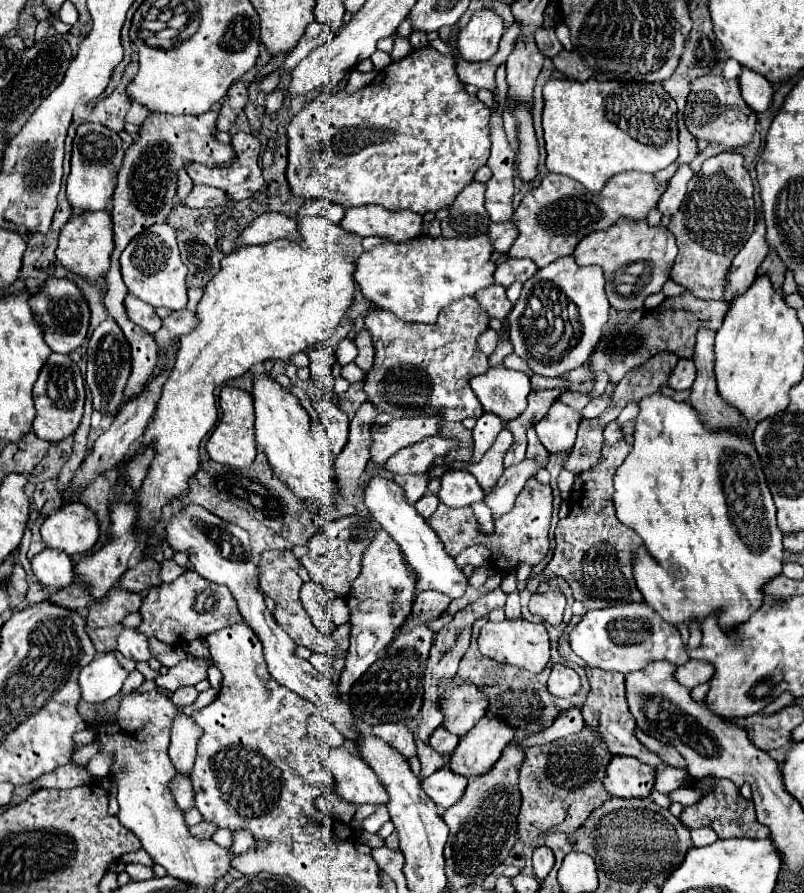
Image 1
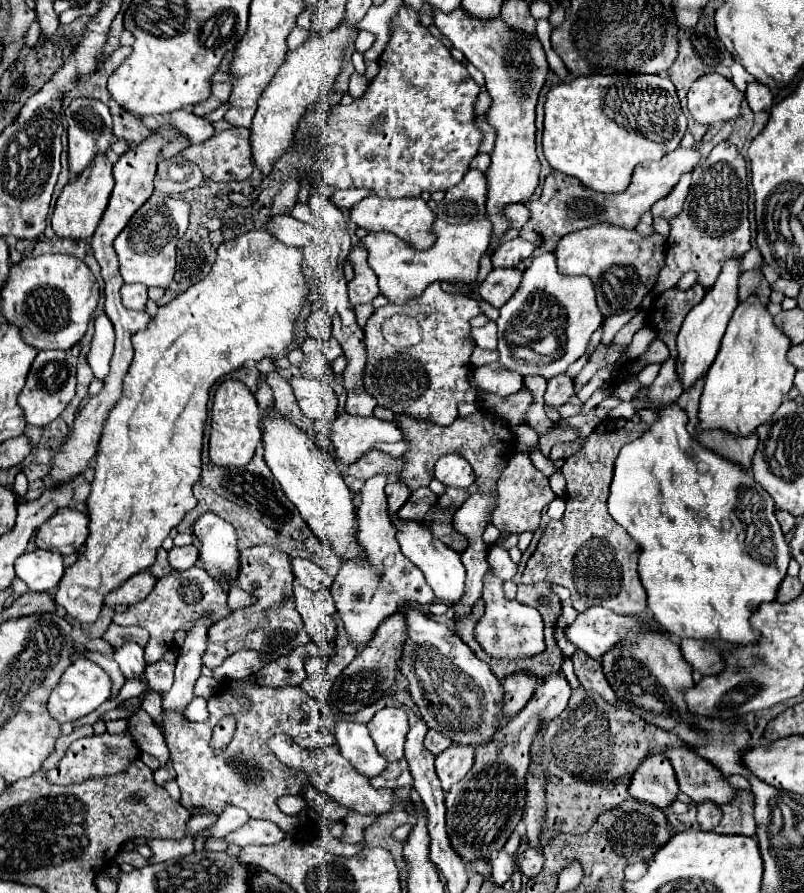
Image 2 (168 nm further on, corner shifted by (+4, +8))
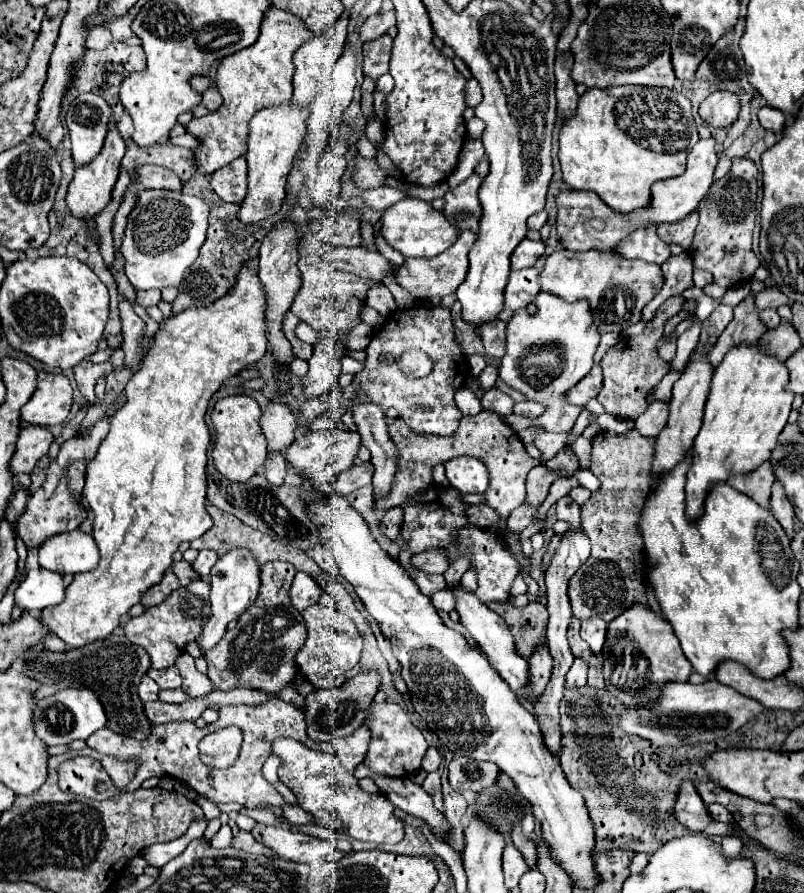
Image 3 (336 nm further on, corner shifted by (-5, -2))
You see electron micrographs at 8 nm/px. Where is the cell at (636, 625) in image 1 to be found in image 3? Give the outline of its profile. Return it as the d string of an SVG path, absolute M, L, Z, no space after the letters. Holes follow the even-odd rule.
M588 619L588 621L582 621L582 639L590 645L592 653L594 655L600 655L602 649L604 649L604 641L606 641L606 631L608 631L608 623L604 619Z

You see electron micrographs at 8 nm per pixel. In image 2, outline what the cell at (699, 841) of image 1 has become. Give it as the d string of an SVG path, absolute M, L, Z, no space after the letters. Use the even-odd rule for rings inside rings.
M705 801L697 805L697 821L703 831L713 831L715 825L721 821L721 809L713 801Z

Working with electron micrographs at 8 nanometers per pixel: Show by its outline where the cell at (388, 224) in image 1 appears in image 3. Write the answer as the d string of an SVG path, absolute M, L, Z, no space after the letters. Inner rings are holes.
M404 199L392 207L388 207L382 215L382 235L396 251L404 257L436 257L438 253L446 251L454 241L458 231L446 221L446 217L436 211L430 203L420 199Z

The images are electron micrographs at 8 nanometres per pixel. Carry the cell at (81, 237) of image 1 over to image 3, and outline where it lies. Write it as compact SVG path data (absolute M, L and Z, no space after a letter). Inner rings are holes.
M112 125L108 131L108 139L104 141L104 151L100 151L100 155L88 165L88 167L78 167L74 173L74 179L68 187L68 195L66 195L66 205L68 211L82 221L88 219L96 219L112 201L112 189L118 181L118 171L120 171L120 161L124 157L124 141L118 133L118 129Z

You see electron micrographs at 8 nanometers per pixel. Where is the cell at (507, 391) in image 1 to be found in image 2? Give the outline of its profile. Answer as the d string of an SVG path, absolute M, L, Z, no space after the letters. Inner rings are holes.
M487 363L483 367L477 367L473 371L473 379L481 391L499 397L509 397L523 387L523 377L519 373L501 369L499 363Z

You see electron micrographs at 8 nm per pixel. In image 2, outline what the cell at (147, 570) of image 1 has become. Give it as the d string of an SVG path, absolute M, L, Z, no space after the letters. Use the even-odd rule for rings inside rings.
M159 549L157 561L151 565L149 571L151 571L155 577L163 577L163 575L167 575L167 573L173 571L171 565L169 565L169 561L167 561L167 551L165 551L165 549Z

